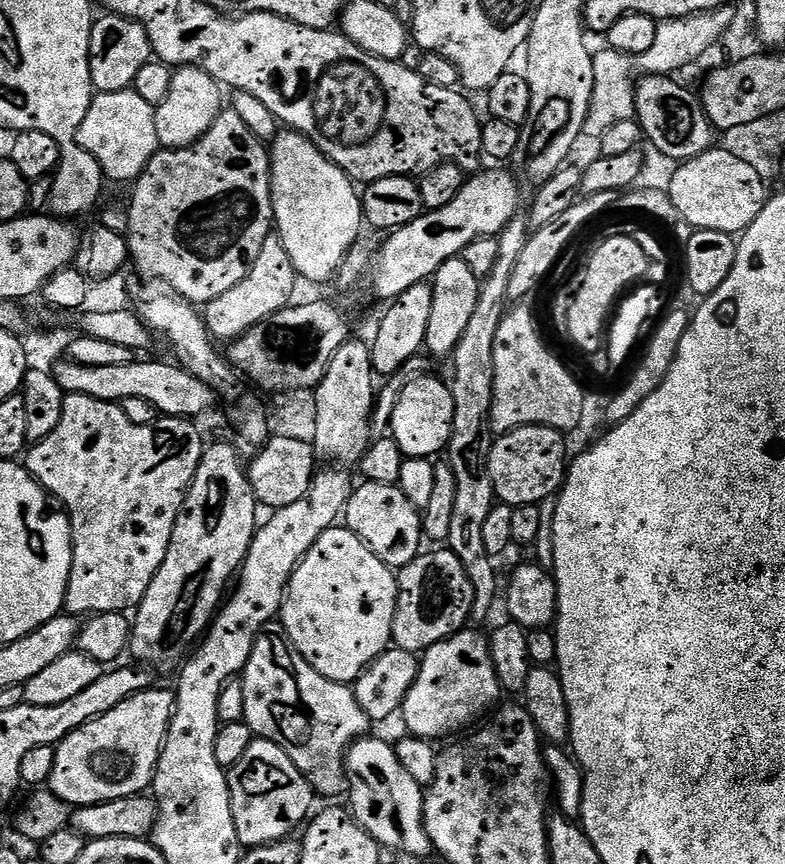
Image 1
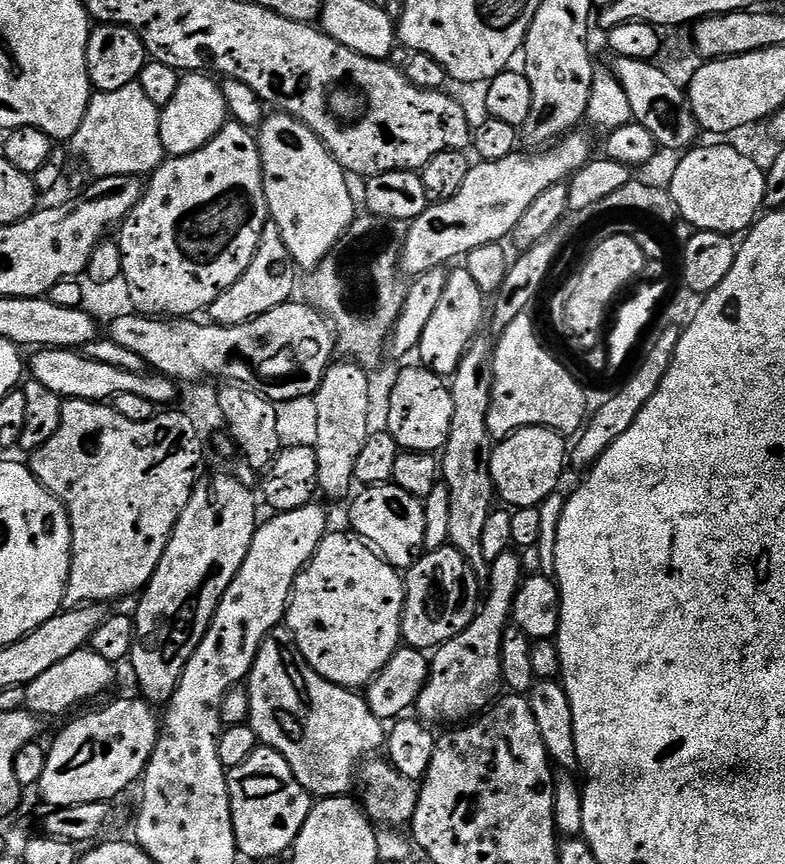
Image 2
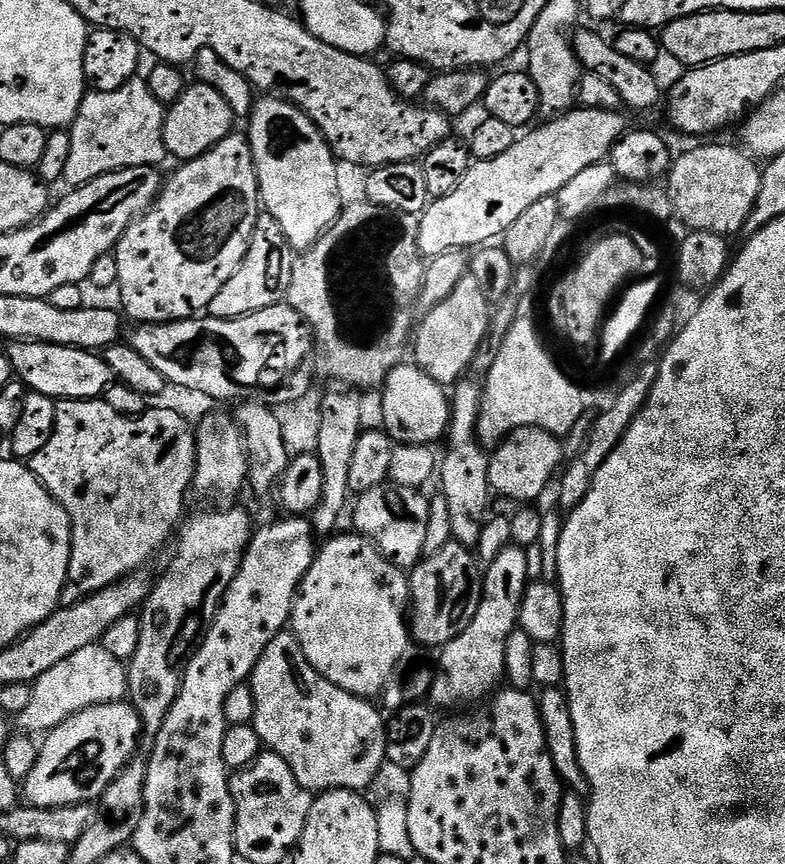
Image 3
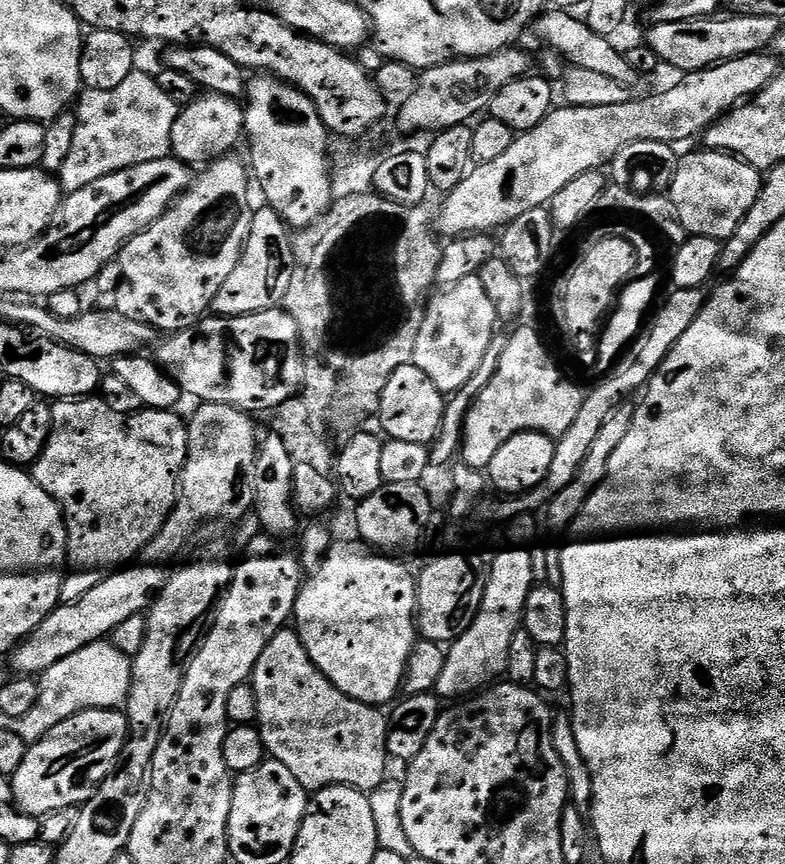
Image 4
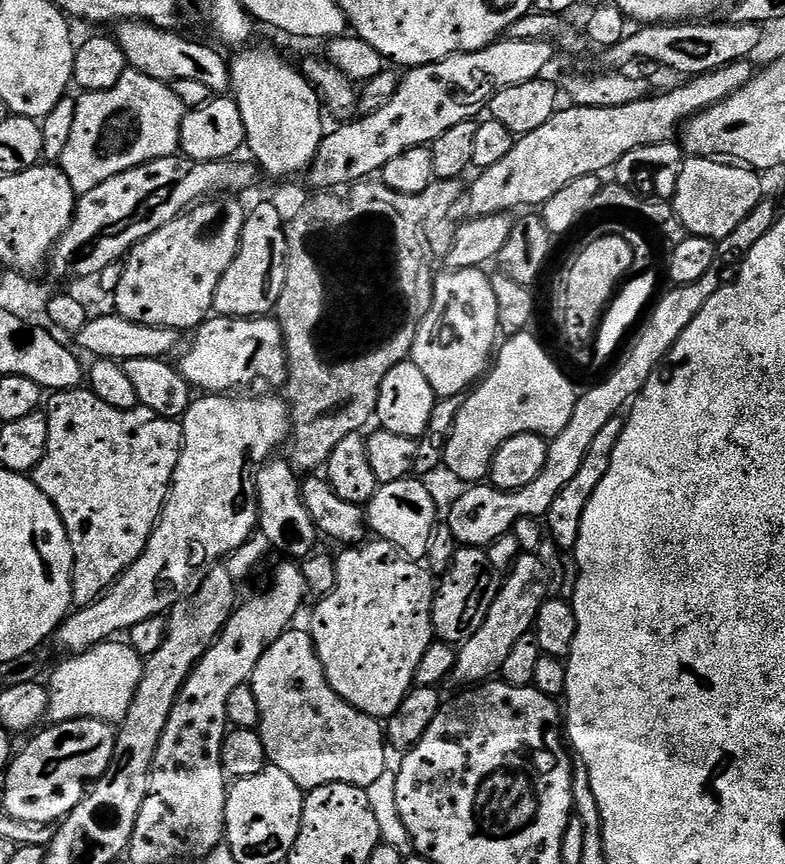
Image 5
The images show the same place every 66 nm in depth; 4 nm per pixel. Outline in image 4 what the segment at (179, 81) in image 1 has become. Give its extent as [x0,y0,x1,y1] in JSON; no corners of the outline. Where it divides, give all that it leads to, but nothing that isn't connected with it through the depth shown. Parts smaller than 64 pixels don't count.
[171,94,244,166]

